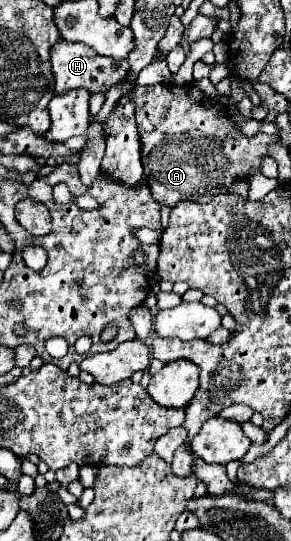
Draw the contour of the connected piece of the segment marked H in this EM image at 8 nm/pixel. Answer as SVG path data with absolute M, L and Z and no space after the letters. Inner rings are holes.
M59 39L51 47L51 65L53 65L53 77L55 77L55 93L65 93L65 91L79 89L79 87L85 87L89 91L111 89L113 85L125 79L125 73L129 67L127 61L113 61L111 57L101 57L89 45L69 43L63 39Z

